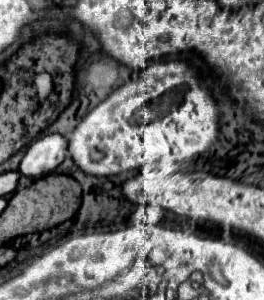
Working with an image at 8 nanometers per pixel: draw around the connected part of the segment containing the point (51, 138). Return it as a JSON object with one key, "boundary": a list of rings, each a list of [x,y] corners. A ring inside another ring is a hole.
{"boundary":[[[44,134],[28,146],[18,170],[22,176],[42,178],[52,174],[62,164],[64,158],[66,158],[66,138],[60,134]]]}

